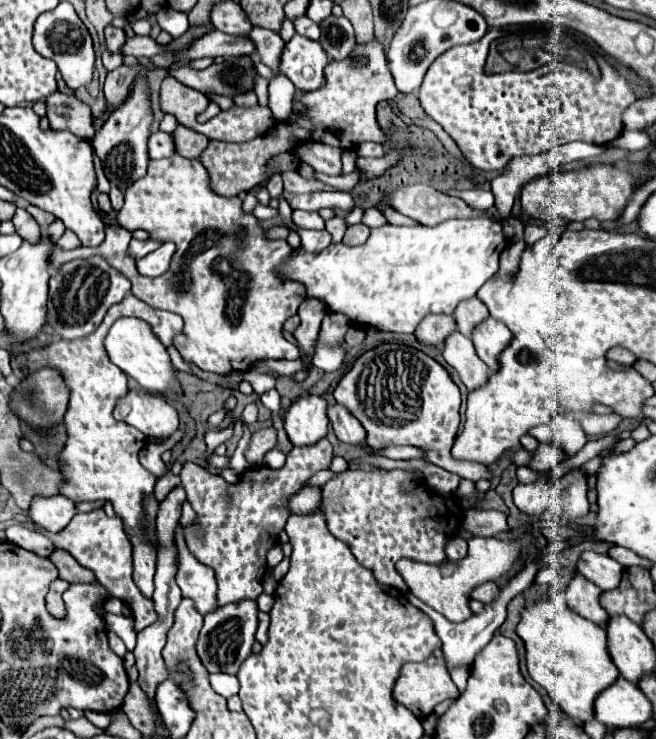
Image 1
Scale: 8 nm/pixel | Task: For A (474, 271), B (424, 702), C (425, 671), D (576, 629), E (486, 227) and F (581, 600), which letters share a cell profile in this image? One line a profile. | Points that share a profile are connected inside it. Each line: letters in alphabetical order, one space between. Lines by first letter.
A E
B C
D
F

